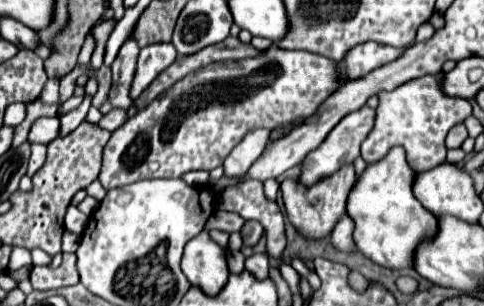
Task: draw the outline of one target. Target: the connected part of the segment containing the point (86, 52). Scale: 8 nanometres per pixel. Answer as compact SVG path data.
M88 32L88 34L85 37L81 51L79 53L77 63L79 65L88 64L90 62L94 48L95 48L95 39L92 36L91 32Z

